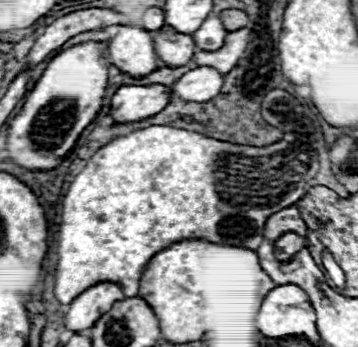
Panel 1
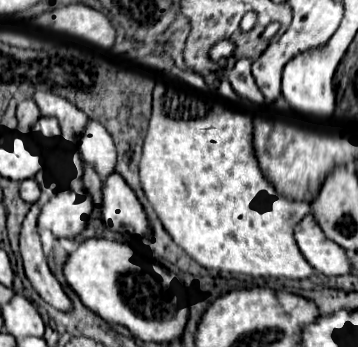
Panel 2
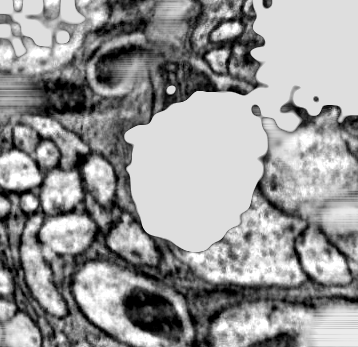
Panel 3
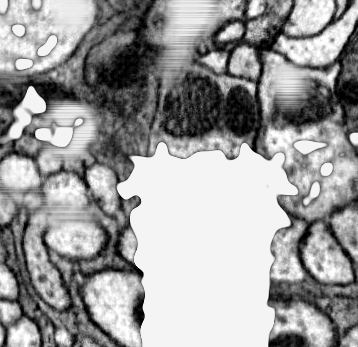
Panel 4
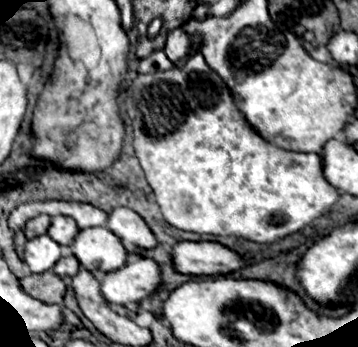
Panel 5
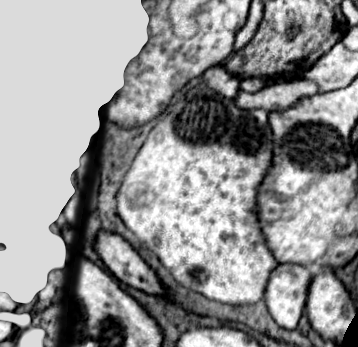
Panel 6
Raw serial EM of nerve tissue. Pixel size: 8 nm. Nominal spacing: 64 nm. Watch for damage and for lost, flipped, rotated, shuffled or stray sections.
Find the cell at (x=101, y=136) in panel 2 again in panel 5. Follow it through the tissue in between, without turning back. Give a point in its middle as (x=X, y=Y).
(x=130, y=226)

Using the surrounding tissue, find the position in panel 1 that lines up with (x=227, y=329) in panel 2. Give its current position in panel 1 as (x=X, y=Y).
(x=9, y=214)

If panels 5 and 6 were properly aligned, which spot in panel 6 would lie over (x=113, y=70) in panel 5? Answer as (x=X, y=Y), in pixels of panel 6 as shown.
(x=195, y=54)

